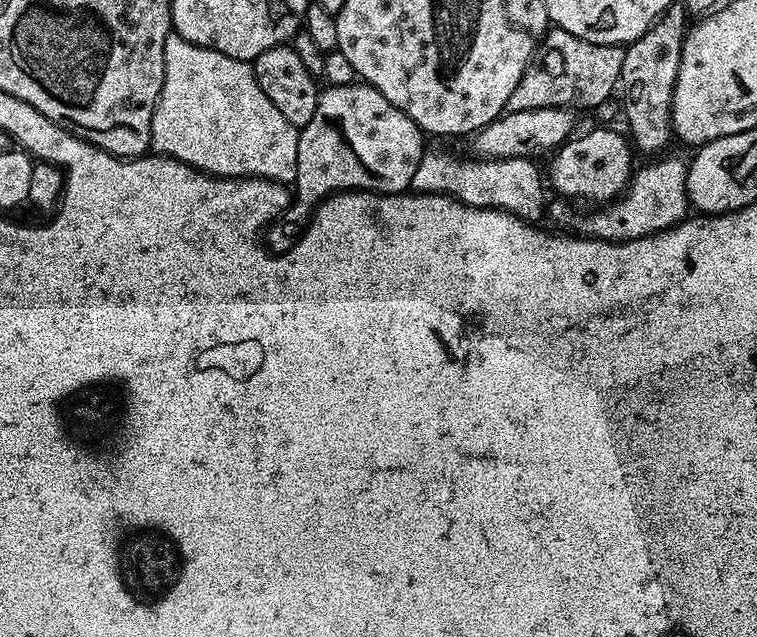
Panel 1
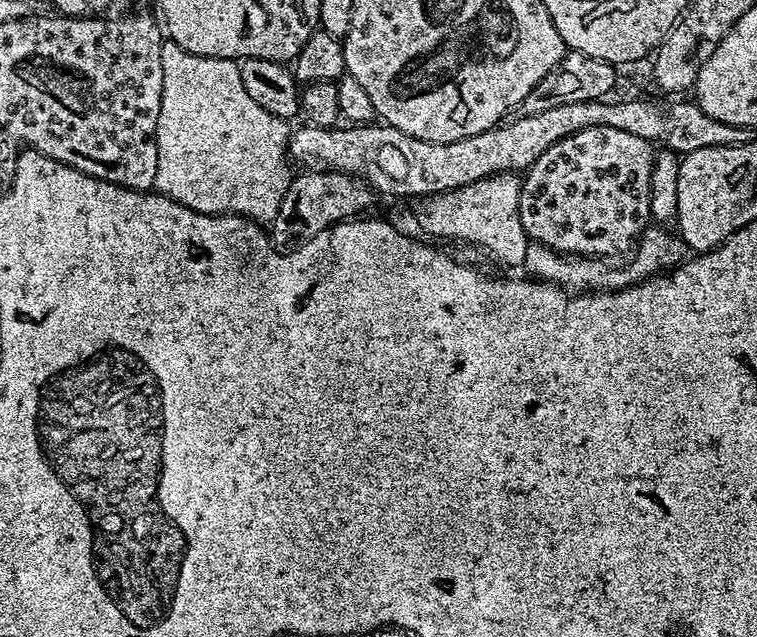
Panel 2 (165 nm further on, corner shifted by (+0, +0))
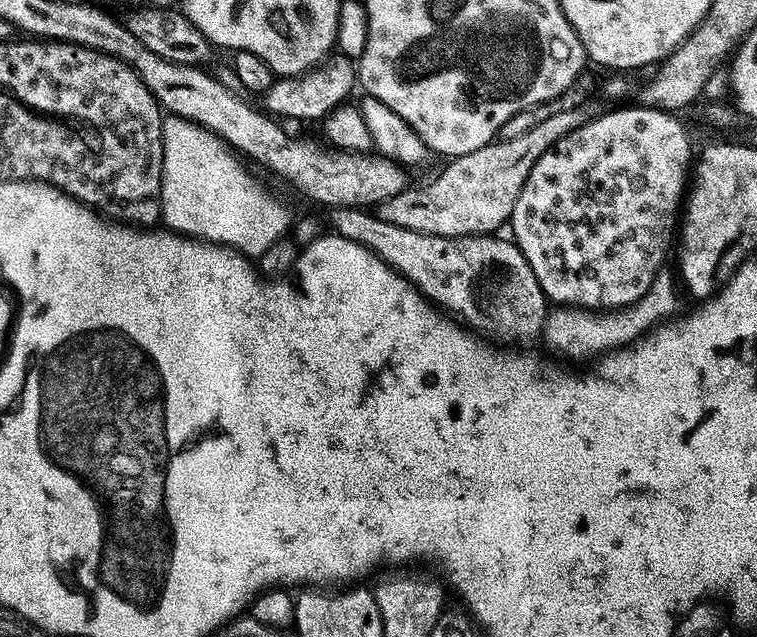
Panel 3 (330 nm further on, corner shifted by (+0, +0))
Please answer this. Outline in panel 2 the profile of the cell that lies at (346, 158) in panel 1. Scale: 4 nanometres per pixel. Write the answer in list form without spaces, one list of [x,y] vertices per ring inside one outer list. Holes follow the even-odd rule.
[[[320,171],[324,172],[304,172],[301,176],[299,173],[286,190],[279,214],[270,226],[270,238],[275,247],[286,248],[316,237],[341,220],[357,217],[371,204],[374,192],[363,179],[346,172]]]

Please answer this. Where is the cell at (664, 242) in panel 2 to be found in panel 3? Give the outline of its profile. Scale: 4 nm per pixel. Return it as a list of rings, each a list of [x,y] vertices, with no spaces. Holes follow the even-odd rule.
[[[662,270],[654,278],[654,282],[650,286],[650,290],[646,290],[646,294],[642,294],[642,298],[638,298],[635,302],[611,313],[612,320],[603,320],[601,313],[596,310],[581,310],[576,306],[556,306],[552,312],[547,313],[542,329],[543,341],[550,347],[561,348],[564,352],[570,352],[576,356],[579,352],[596,352],[595,354],[605,353],[607,350],[615,349],[617,346],[628,346],[641,336],[645,335],[654,325],[657,325],[665,318],[671,317],[677,311],[676,308],[676,284],[678,288],[678,280],[668,273],[668,270]]]

